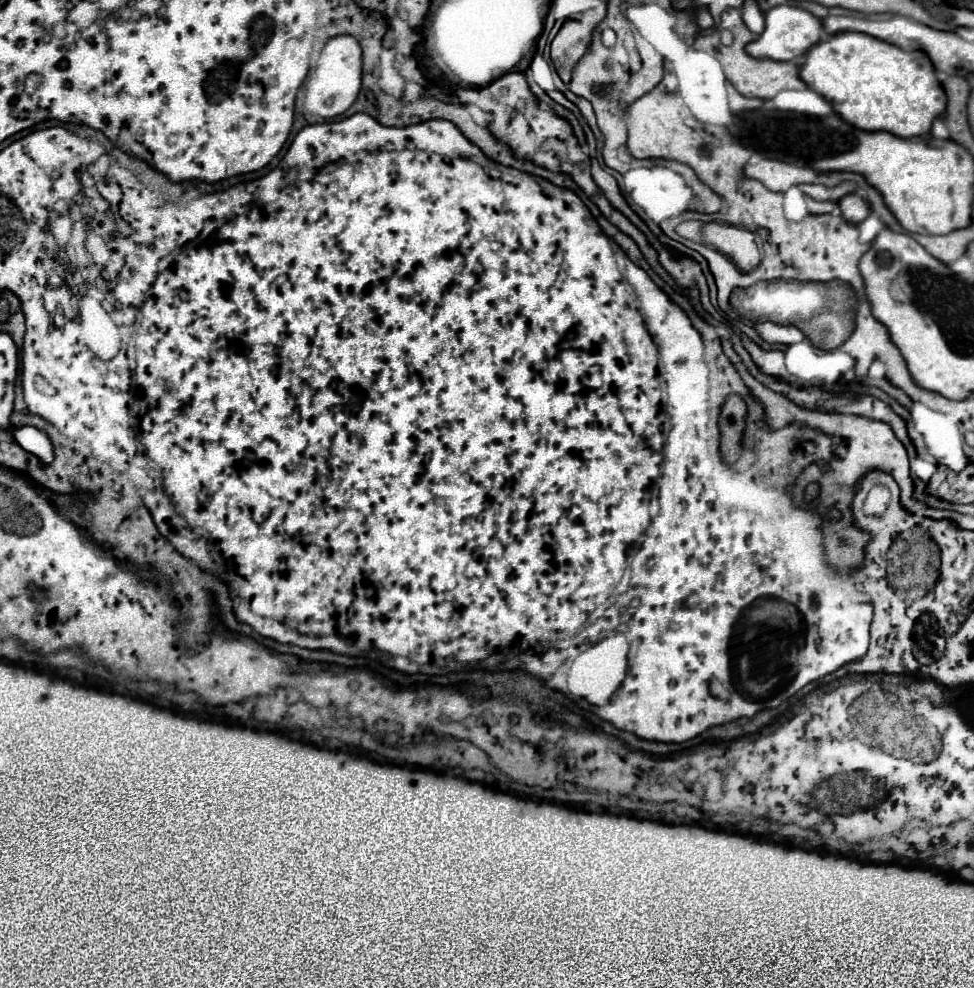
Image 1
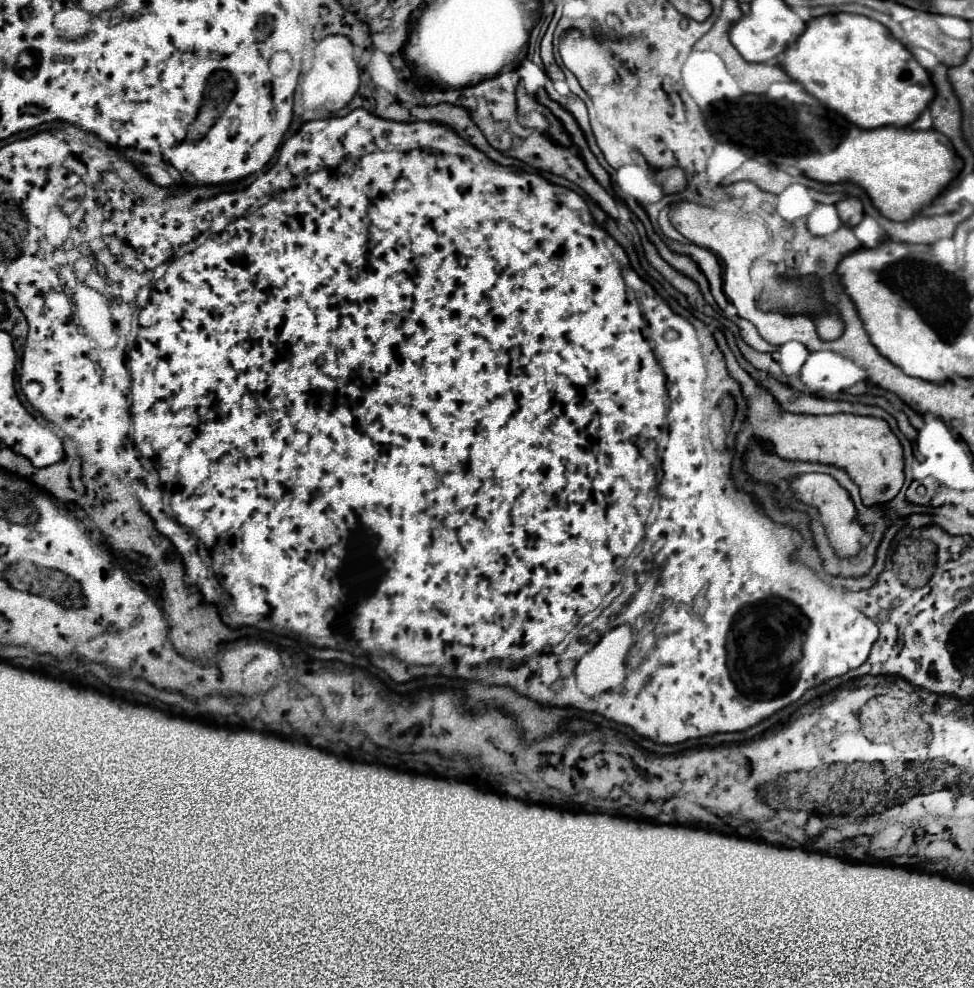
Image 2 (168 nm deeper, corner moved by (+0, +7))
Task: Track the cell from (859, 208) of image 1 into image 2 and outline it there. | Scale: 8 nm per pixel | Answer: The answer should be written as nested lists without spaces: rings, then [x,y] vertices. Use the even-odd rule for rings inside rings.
[[[857,197],[841,199],[841,203],[837,203],[837,211],[839,211],[841,221],[851,227],[855,227],[863,219],[863,205]]]

